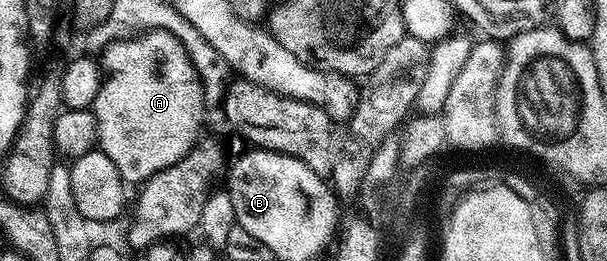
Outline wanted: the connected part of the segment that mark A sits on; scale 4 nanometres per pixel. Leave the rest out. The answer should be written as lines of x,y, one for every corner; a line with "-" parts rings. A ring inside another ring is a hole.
145,30
140,34
129,34
126,40
107,45
105,53
99,56
103,79
91,109
97,119
97,143
100,151
105,152
111,162
115,162
119,174
129,186
144,184
164,168
170,168
184,158
198,143
202,135
201,123
207,115
205,87
201,84
198,65
193,65
180,38
167,31

